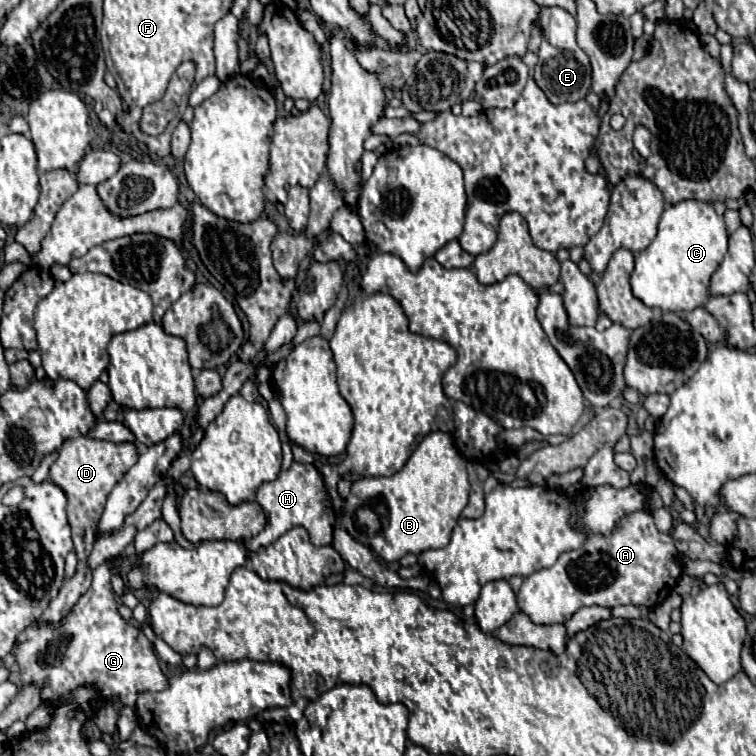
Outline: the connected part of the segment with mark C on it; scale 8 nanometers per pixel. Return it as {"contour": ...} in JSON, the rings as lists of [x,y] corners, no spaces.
{"contour":[[[687,200],[675,206],[667,206],[659,220],[657,236],[635,258],[635,270],[630,276],[631,290],[635,298],[639,298],[649,308],[679,312],[682,319],[686,320],[691,310],[705,306],[709,278],[725,254],[725,222],[711,204]]]}

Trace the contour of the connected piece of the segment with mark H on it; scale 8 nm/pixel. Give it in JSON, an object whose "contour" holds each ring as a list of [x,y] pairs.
{"contour":[[[291,464],[291,468],[281,472],[277,480],[265,482],[259,486],[259,490],[255,494],[255,502],[263,508],[265,516],[267,516],[267,528],[253,540],[255,546],[269,546],[295,524],[307,526],[315,546],[329,546],[333,542],[333,528],[337,522],[336,511],[333,510],[331,498],[327,494],[323,476],[317,472],[315,466]]]}

